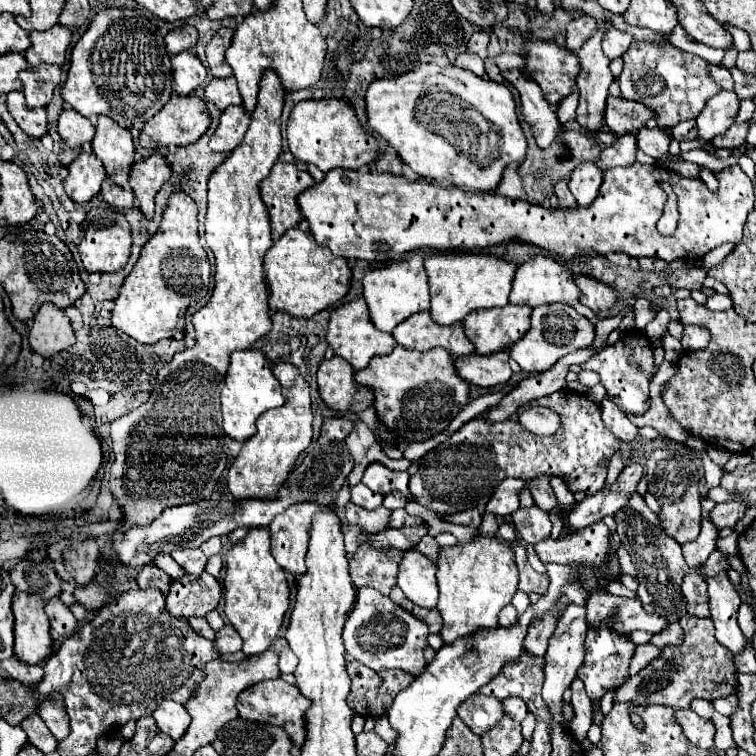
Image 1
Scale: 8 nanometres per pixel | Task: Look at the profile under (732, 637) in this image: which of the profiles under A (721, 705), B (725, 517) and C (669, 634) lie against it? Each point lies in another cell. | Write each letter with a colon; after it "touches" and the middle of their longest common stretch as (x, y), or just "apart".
A: apart
B: apart
C: apart

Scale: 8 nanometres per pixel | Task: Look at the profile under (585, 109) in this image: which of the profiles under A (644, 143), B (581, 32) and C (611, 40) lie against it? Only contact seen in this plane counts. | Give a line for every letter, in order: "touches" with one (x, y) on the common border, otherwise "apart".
A: apart
B: touches (588, 36)
C: touches (602, 48)

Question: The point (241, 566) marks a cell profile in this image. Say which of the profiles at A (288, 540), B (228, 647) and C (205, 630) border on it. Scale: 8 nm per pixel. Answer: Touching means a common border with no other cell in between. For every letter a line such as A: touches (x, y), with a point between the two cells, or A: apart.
A: touches (272, 552)
B: touches (238, 634)
C: apart

